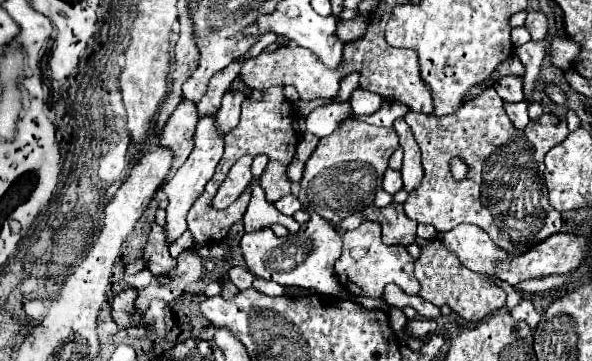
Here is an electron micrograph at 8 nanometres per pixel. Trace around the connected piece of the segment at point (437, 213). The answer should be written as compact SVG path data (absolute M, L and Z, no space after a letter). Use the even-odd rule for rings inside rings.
M487 88L479 98L465 102L449 116L437 118L413 110L405 114L403 120L411 126L413 136L421 148L423 180L415 190L409 192L409 198L403 206L407 218L419 224L431 224L438 233L452 230L463 222L475 224L483 228L497 246L501 246L509 254L519 254L561 230L561 214L551 208L547 198L547 188L543 182L543 158L553 146L567 138L569 130L567 120L555 114L541 114L537 120L531 120L525 130L517 130L513 128L501 104L503 100L497 96L497 92L493 88ZM455 156L463 158L469 168L467 176L461 182L451 176L451 158Z

